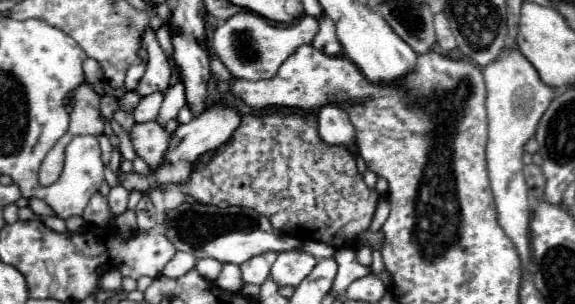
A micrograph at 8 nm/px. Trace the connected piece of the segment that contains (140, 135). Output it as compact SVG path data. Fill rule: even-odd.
M144 122L144 124L134 124L132 128L132 144L136 154L152 168L158 170L164 164L166 150L170 146L172 134L160 126L158 122Z

